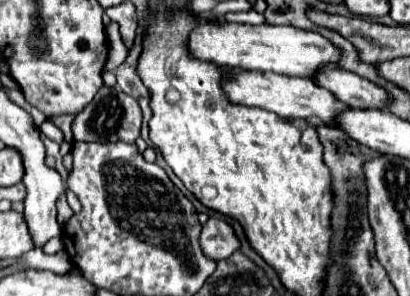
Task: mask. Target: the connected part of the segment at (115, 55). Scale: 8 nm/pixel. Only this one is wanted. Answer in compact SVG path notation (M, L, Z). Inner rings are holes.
M110 23L106 27L106 35L108 35L108 45L110 45L110 53L108 53L108 61L104 65L104 69L110 69L114 71L128 55L128 49L124 47L122 39L120 39L120 33L118 33L118 25L116 23Z

